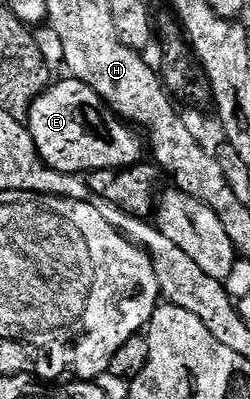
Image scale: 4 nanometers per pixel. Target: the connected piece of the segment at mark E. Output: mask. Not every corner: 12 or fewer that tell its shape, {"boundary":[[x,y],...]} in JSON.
{"boundary":[[88,84],[47,86],[28,115],[61,174],[139,165],[139,131]]}

